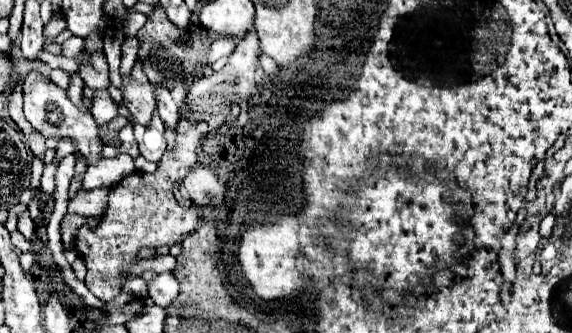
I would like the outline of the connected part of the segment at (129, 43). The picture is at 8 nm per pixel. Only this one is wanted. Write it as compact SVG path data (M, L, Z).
M126 38L122 44L122 64L120 64L120 74L128 76L138 54L138 40L136 38Z

